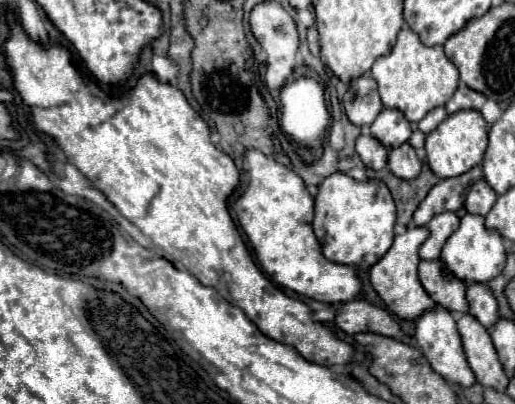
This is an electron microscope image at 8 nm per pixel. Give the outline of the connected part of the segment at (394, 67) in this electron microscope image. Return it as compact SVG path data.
M409 27L401 29L393 51L375 61L371 75L379 85L383 105L401 109L411 123L421 121L431 109L445 105L459 85L459 71L445 57L443 45L423 45L419 35Z

